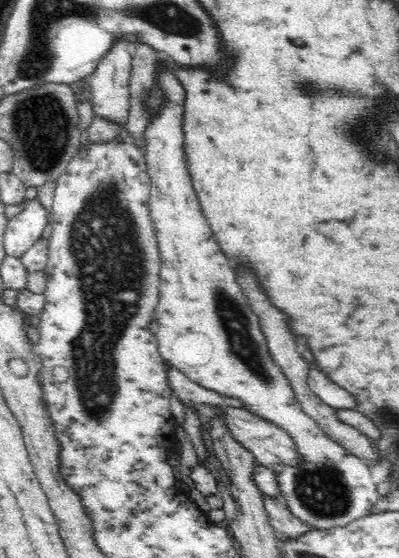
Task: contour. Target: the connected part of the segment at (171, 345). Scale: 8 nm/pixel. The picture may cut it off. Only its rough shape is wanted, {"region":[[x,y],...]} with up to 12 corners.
{"region":[[184,88],[143,149],[159,354],[293,438],[285,505],[316,530],[378,502],[364,459],[302,411],[185,157]]}

